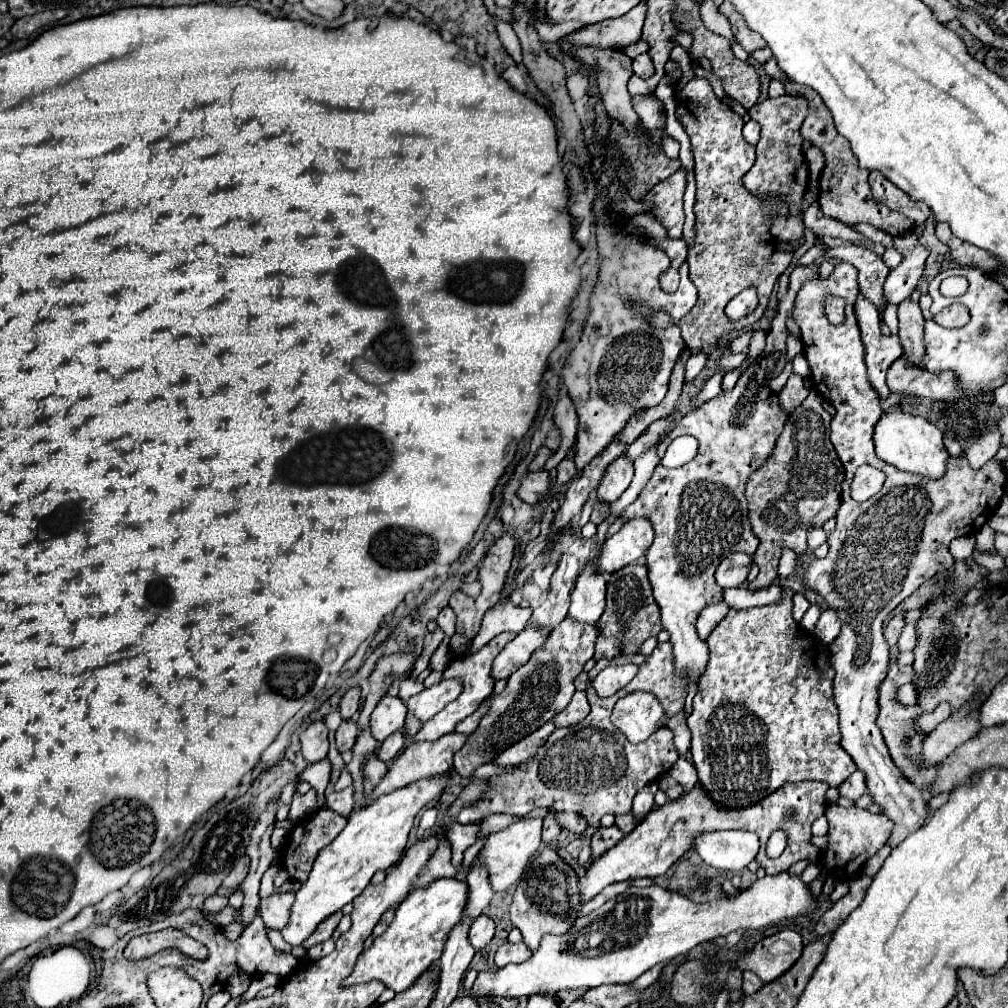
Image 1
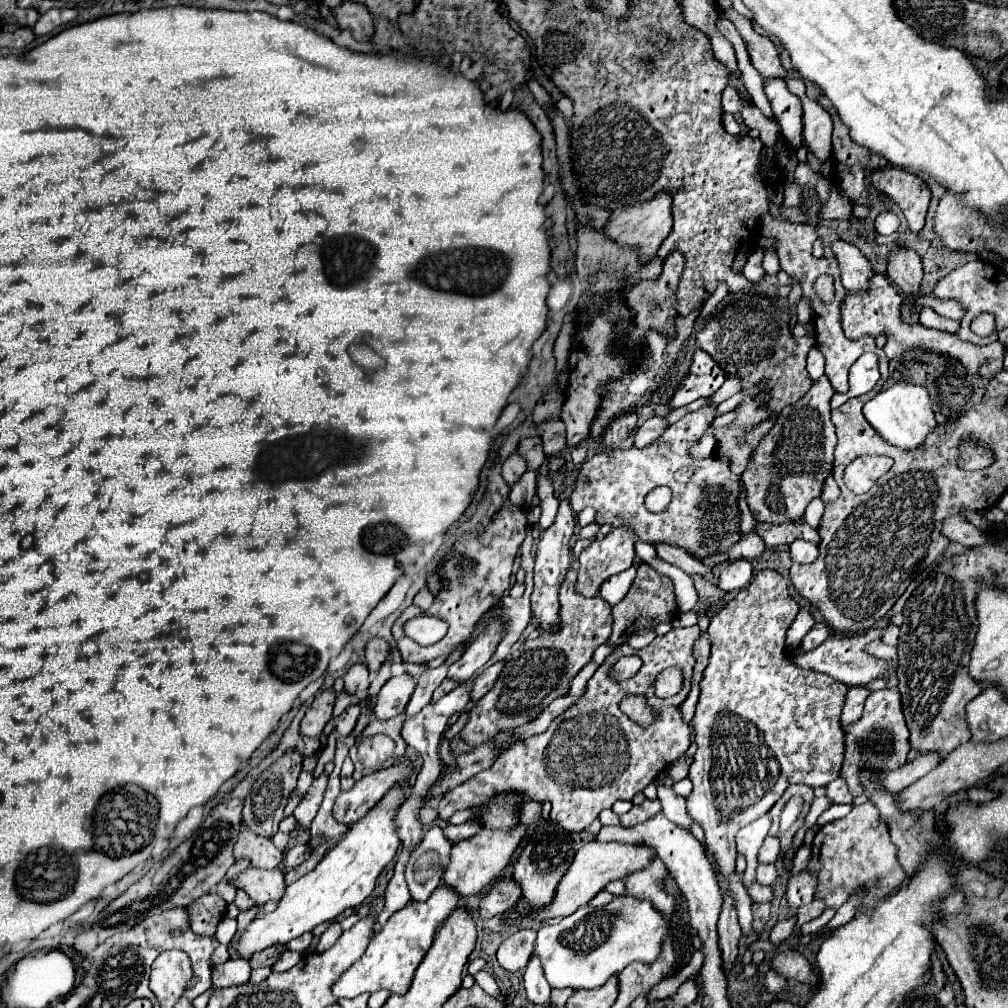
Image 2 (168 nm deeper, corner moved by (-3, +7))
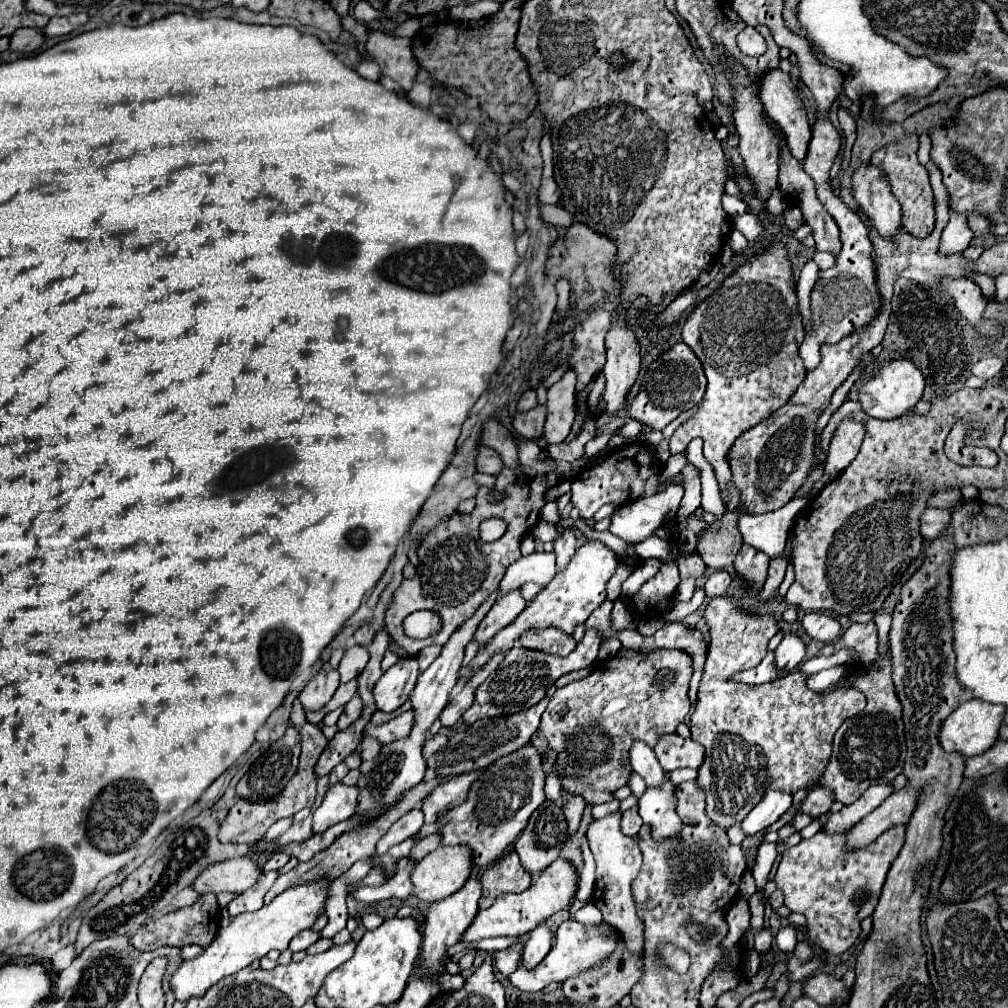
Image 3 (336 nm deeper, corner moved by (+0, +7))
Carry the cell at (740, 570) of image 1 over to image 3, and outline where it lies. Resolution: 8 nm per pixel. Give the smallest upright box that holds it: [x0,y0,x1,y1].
[705,569,733,597]

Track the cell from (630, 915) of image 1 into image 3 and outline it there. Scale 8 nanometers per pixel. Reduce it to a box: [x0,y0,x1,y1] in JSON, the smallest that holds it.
[509,919,619,991]

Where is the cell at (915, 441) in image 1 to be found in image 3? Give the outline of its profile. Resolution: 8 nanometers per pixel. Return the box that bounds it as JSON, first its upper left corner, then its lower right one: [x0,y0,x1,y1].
[859,359,925,421]

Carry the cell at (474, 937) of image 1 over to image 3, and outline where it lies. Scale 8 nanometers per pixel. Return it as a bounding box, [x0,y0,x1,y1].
[479,851,531,909]

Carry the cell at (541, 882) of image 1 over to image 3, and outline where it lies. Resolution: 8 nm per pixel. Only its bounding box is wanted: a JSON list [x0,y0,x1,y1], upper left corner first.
[515,803,567,877]

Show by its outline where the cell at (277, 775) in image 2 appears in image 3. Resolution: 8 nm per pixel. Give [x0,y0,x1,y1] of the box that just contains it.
[237,725,301,801]

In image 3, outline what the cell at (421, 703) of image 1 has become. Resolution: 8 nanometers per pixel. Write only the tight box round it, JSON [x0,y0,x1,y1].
[473,589,527,645]

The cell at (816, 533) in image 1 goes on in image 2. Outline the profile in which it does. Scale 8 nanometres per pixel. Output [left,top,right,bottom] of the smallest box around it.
[804,497,825,529]

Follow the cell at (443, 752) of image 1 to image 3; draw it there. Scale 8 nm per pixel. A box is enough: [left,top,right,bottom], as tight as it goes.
[313,783,357,833]

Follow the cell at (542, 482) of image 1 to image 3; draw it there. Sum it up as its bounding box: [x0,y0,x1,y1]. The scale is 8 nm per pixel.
[477,447,503,475]

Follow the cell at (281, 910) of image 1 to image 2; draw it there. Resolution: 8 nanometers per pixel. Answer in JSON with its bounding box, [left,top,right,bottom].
[232,867,284,905]

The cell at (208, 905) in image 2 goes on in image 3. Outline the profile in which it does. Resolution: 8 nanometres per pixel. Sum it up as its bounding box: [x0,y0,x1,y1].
[131,893,219,951]

